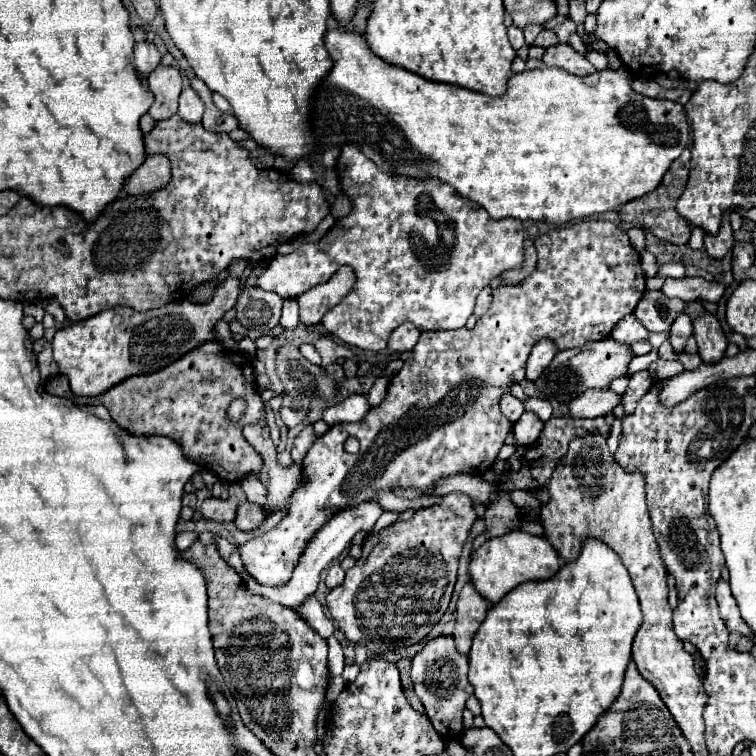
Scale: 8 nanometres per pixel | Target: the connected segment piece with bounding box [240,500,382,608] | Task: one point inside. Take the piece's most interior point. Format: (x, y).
(332, 540)

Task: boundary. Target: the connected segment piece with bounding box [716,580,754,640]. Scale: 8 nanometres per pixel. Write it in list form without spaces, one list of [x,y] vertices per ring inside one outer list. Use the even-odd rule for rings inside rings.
[[[720,580],[718,586],[716,586],[716,600],[720,615],[729,631],[740,632],[742,636],[748,636],[748,638],[752,640],[752,638],[754,638],[754,636],[752,636],[752,630],[750,630],[748,624],[742,620],[742,616],[740,616],[740,612],[738,612],[738,604],[726,584],[728,584],[728,582]]]

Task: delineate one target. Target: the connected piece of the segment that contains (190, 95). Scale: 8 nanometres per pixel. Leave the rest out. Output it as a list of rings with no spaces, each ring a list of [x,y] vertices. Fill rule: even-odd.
[[[192,88],[182,90],[178,114],[180,114],[180,118],[182,118],[184,122],[190,122],[190,124],[198,124],[198,122],[202,120],[204,104],[202,104],[202,100],[198,98],[198,94],[196,94]]]

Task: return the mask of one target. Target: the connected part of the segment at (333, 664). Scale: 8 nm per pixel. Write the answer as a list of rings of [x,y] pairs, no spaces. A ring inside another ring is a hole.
[[[330,636],[328,638],[328,666],[330,666],[330,672],[332,676],[342,676],[342,670],[344,670],[344,652],[342,652],[342,644]]]

